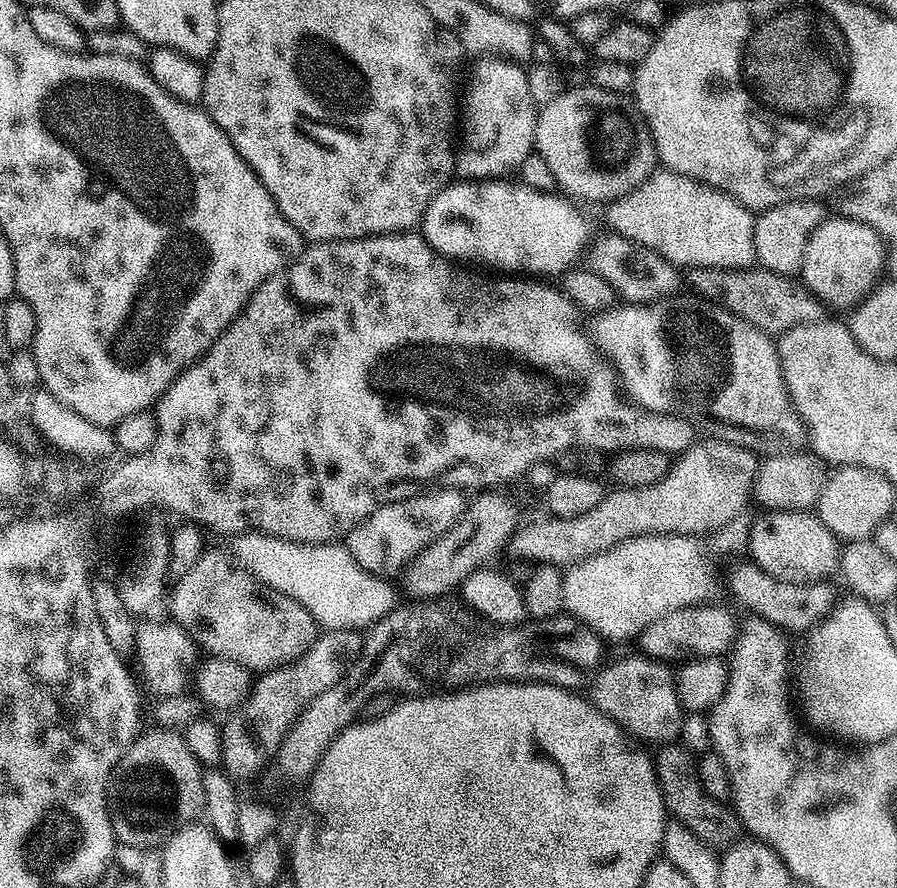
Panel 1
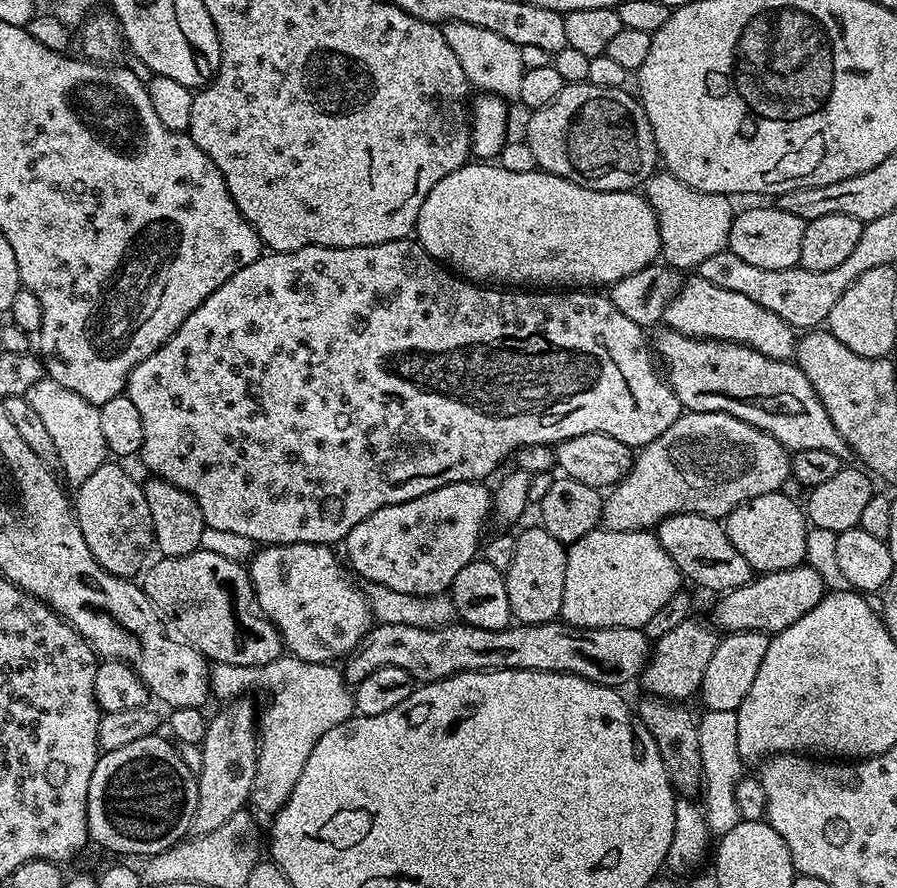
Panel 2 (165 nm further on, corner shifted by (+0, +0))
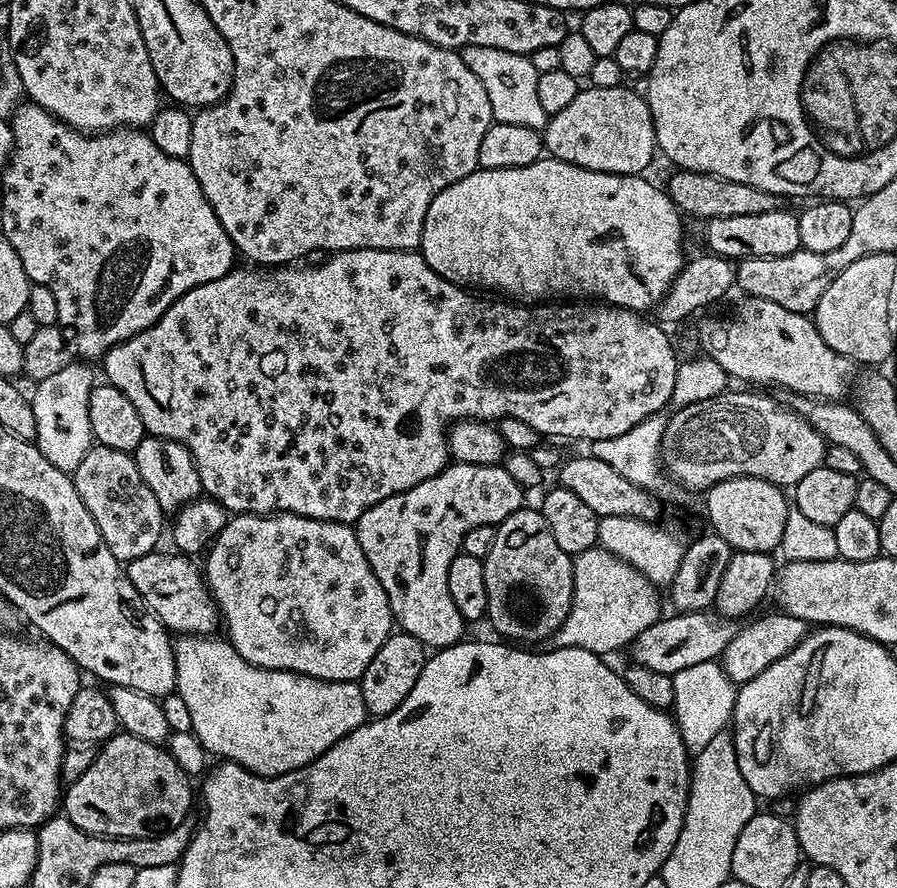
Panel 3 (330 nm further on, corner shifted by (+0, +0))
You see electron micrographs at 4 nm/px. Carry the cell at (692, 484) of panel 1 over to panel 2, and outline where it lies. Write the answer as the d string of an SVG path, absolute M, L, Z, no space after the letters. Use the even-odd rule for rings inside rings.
M685 411L674 422L674 426L670 426L670 430L666 430L666 434L658 434L658 438L654 438L654 442L645 444L643 448L635 453L631 470L604 496L604 509L602 510L600 519L603 527L610 530L618 530L619 532L643 532L645 530L655 529L657 524L661 524L662 521L674 514L702 514L703 516L713 518L723 518L729 516L742 502L753 500L762 494L781 491L785 487L784 483L789 483L789 480L790 453L769 432L763 432L758 426L750 426L750 422L742 422L742 418L734 418L725 412Z

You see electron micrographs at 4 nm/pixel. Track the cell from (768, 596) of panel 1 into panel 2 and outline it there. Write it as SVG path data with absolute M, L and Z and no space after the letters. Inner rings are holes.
M674 514L656 525L654 535L660 540L666 554L674 558L674 566L678 566L680 573L715 594L733 592L754 578L750 562L746 562L746 558L734 550L734 542L730 542L719 519L702 514Z

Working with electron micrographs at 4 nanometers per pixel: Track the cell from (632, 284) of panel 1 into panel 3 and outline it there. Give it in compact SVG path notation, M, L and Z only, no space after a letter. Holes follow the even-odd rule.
M750 296L741 301L736 308L736 316L729 320L705 315L700 324L703 355L718 362L729 378L745 380L748 386L777 384L788 394L811 396L818 400L840 402L847 397L844 396L847 392L849 395L853 391L857 365L826 346L822 334L818 334L815 319L802 312L786 310L778 306L778 302L766 302L766 298Z

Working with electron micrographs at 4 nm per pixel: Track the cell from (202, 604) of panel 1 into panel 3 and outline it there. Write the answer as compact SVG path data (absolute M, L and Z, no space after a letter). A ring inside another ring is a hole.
M157 550L151 552L150 554L142 554L142 558L134 558L133 560L127 561L126 571L130 582L134 586L134 590L138 590L140 599L142 601L143 607L147 608L148 611L155 614L160 621L163 622L165 628L168 629L169 633L172 634L187 634L190 636L210 636L217 631L218 625L221 623L220 612L216 609L216 603L212 600L212 593L208 591L208 584L204 581L204 573L202 571L201 565L199 563L195 564L195 559L189 558L184 554L171 554L172 556L167 556L163 550Z

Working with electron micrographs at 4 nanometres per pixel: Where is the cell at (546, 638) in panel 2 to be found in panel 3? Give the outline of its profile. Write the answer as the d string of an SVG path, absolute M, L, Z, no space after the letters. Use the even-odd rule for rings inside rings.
M712 610L676 612L671 615L656 620L654 626L646 626L646 630L642 630L642 634L638 634L638 638L634 638L630 645L631 659L635 663L670 677L678 674L678 670L686 670L690 666L719 658L737 629L737 625L729 617Z

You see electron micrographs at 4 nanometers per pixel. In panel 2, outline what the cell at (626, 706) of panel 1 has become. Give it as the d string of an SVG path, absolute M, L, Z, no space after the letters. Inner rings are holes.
M696 619L684 620L682 626L674 626L670 634L662 634L662 638L655 641L648 665L642 673L644 692L649 697L684 702L687 701L687 696L695 697L699 693L702 674L706 674L706 666L710 658L714 658L718 632L711 623L703 624L702 621Z

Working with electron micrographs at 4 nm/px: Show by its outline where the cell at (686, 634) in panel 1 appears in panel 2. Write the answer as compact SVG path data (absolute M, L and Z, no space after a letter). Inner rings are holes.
M801 566L787 568L777 572L766 572L757 575L746 586L735 588L733 592L723 593L713 610L711 619L721 633L729 632L766 632L775 634L794 626L802 614L810 614L814 606L826 594L824 580L816 568Z

